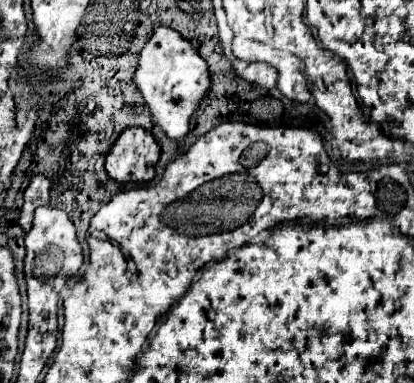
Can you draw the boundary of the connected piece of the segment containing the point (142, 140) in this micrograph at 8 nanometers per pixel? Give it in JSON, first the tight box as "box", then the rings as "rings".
{"box":[106,127,160,183],"rings":[[[142,127],[126,129],[106,155],[106,173],[118,183],[148,183],[154,179],[154,165],[160,159],[160,145]]]}

